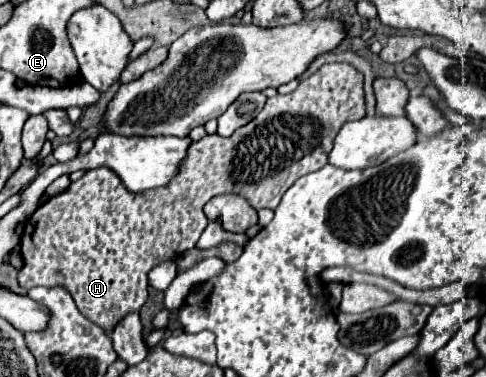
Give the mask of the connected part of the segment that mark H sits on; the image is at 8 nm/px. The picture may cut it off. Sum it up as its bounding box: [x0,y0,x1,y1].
[18,63,366,333]

